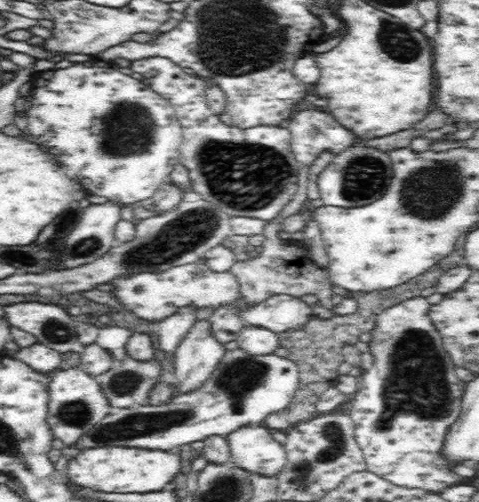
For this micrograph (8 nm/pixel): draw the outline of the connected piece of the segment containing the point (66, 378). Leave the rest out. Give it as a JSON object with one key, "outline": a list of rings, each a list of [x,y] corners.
{"outline":[[[79,368],[55,371],[49,384],[49,395],[48,423],[54,438],[61,440],[65,447],[75,447],[83,436],[87,436],[101,420],[114,411],[96,377]]]}

